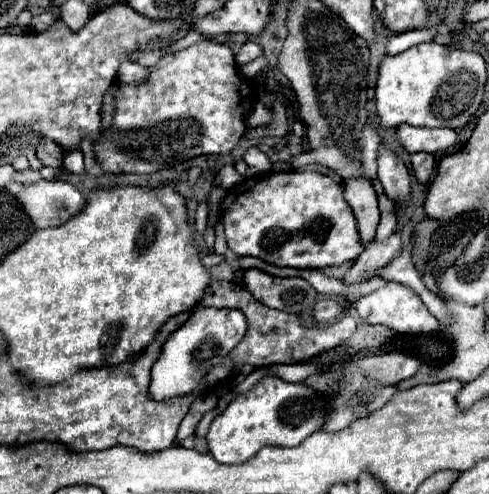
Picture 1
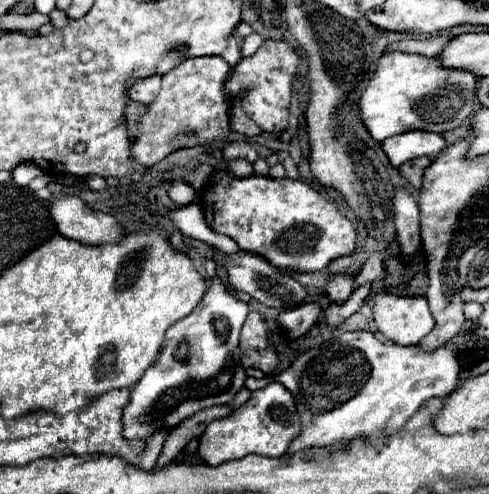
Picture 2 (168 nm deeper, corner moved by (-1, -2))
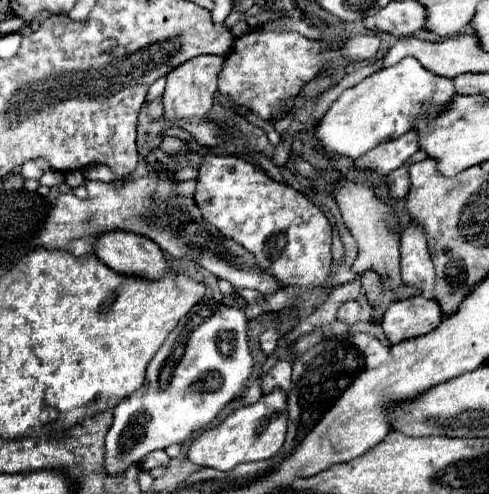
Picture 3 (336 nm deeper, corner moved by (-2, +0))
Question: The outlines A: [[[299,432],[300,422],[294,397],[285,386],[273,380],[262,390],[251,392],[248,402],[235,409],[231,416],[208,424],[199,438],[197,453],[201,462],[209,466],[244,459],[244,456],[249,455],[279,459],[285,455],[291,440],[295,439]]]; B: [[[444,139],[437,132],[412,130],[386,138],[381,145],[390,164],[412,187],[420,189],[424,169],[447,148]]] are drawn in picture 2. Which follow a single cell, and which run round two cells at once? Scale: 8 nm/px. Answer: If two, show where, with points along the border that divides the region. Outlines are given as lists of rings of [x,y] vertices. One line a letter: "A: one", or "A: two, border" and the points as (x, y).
A: one
B: two, border (432, 159), (421, 155), (409, 159), (396, 168)

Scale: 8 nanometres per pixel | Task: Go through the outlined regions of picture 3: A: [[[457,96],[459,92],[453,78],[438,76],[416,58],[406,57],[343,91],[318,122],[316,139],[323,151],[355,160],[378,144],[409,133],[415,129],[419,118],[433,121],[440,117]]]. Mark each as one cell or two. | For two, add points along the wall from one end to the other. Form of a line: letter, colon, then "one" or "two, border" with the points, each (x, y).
A: one

